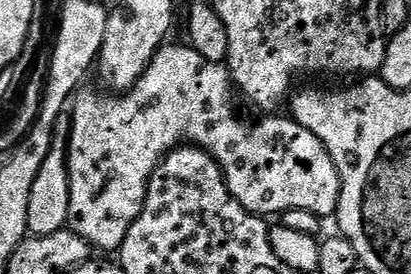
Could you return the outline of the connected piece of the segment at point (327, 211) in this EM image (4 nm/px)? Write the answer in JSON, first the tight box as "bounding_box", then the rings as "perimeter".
{"bounding_box":[66,44,342,251],"perimeter":[[[163,44],[156,51],[140,80],[136,80],[134,89],[122,93],[82,92],[77,95],[68,118],[70,136],[66,147],[70,177],[69,229],[95,251],[121,251],[128,228],[132,228],[144,208],[150,178],[162,159],[183,144],[198,147],[217,160],[226,177],[228,192],[248,212],[281,216],[288,210],[303,210],[323,220],[333,219],[338,213],[342,185],[336,164],[332,164],[332,156],[328,156],[328,148],[290,116],[266,116],[263,122],[245,122],[234,107],[236,87],[229,69],[223,63],[204,60],[204,56],[189,44],[170,45]]]}

